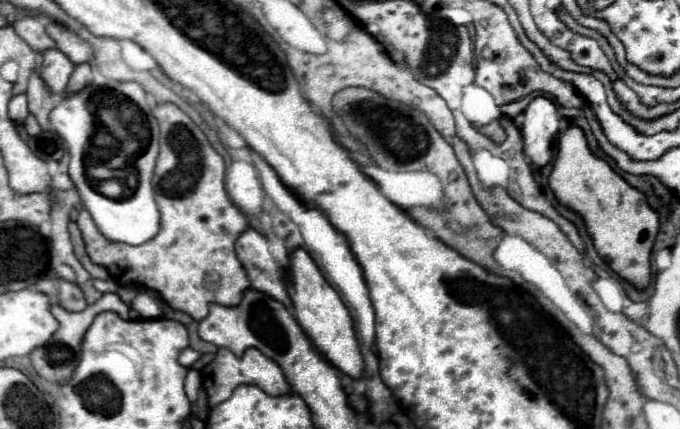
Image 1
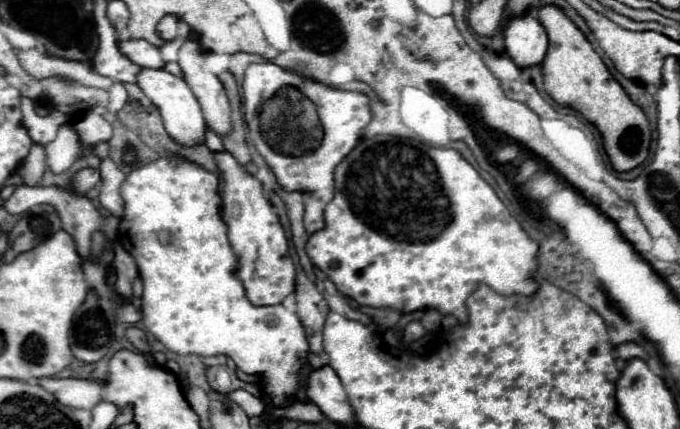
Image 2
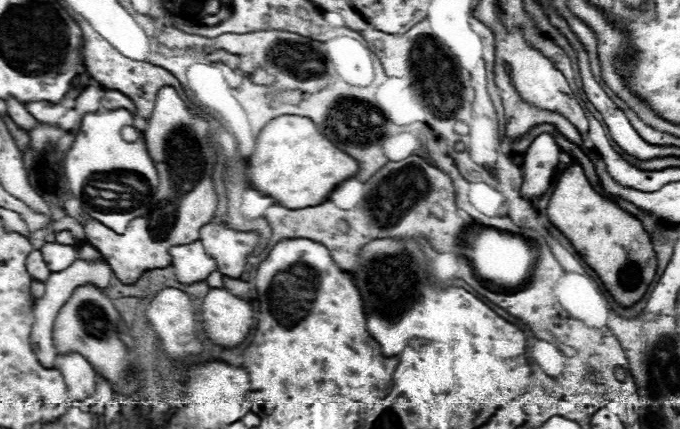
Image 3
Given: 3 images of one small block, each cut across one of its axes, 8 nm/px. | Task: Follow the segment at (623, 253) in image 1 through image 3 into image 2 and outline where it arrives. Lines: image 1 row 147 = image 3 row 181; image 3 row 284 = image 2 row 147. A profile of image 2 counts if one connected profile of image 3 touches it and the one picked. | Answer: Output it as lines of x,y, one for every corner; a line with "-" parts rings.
540,6
538,20
544,24
548,32
548,50
542,62
544,90
558,104
576,106
576,110
600,130
604,138
604,150
614,170
626,172
642,164
650,148
650,124
642,108
638,108
630,100
626,90
612,78
606,64
596,54
592,44
586,40
582,30
562,12
560,6

